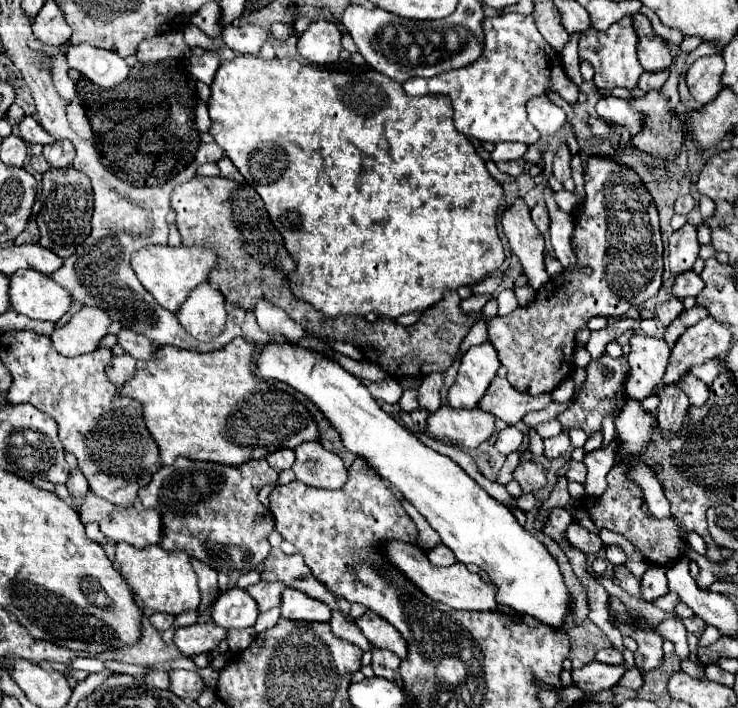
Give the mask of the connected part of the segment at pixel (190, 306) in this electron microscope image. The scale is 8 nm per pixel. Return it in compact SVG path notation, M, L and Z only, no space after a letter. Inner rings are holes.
M207 282L195 286L191 294L187 294L187 300L177 312L179 324L199 342L209 342L215 336L219 336L225 318L227 318L225 298L219 290L215 290ZM197 302L207 302L207 304L195 306Z

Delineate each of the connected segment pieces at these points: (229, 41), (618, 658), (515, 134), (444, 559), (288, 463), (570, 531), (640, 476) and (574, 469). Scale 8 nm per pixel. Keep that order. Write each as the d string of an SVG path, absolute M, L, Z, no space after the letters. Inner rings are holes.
M229 24L229 26L223 28L221 38L231 50L235 50L239 54L257 56L261 46L267 40L267 32L261 26L255 26L255 24L243 24L243 26Z
M607 648L607 650L599 650L595 654L595 660L603 662L603 664L621 664L623 662L623 652L617 648Z
M503 14L485 18L483 30L483 54L471 66L449 70L435 78L411 78L403 84L403 90L411 96L447 96L453 104L455 128L465 136L481 142L535 144L535 126L531 126L525 112L527 100L535 94L547 94L547 88L551 88L565 102L577 104L579 90L565 74L555 50L549 50L531 16Z
M443 543L428 551L427 556L430 562L437 566L447 567L457 562L454 553Z
M281 448L281 450L273 452L273 454L269 454L269 456L267 456L267 462L269 462L277 472L283 472L283 470L287 470L287 468L293 466L293 462L295 462L295 452L289 450L289 448Z
M575 522L567 528L567 540L583 554L597 554L601 548L605 548L605 544L601 542L601 538L597 534L589 532L587 528L583 528L581 524L575 524Z
M633 464L631 468L631 478L635 478L635 482L639 482L639 486L643 488L645 500L647 500L647 508L656 518L663 519L671 516L670 502L667 502L663 488L659 486L659 482L655 480L655 476L647 470L647 466L641 464Z
M571 462L565 476L567 476L567 480L575 480L579 484L585 484L585 474L587 474L587 468L583 466L583 462Z

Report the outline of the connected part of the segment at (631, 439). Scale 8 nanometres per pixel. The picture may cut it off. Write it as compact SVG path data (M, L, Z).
M627 400L621 416L615 422L615 430L621 440L621 456L625 458L627 454L641 454L643 446L649 442L649 432L651 432L653 416L645 412L637 400Z

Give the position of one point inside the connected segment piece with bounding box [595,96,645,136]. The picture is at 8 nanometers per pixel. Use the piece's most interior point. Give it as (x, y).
(614, 110)

